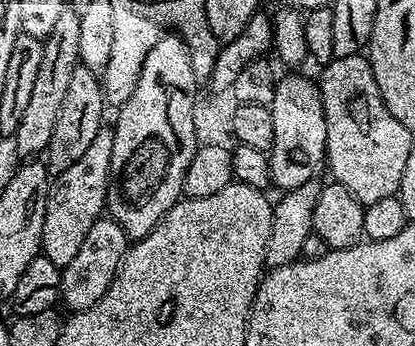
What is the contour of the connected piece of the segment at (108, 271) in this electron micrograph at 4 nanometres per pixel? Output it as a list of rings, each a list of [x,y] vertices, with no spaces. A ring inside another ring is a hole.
[[[108,215],[99,217],[96,223],[92,223],[88,235],[84,235],[84,243],[80,243],[80,251],[76,251],[72,263],[61,266],[61,304],[63,306],[66,304],[70,313],[79,313],[100,303],[100,299],[104,299],[104,291],[108,291],[112,279],[122,265],[127,248],[128,238],[120,223],[116,223]]]

